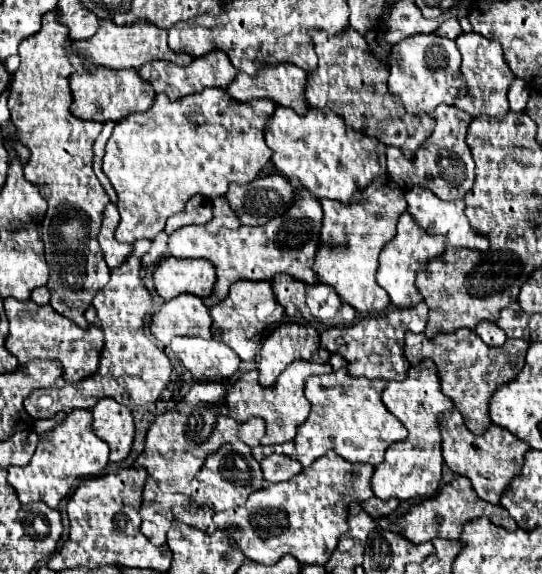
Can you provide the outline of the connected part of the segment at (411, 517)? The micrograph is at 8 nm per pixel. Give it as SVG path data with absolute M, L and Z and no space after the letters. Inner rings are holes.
M457 476L457 478L451 480L447 486L443 486L437 494L433 494L431 498L421 500L417 506L413 506L413 508L401 518L399 524L387 524L387 520L383 520L383 518L379 520L379 524L381 524L381 528L389 528L389 530L393 530L393 526L395 526L395 530L401 532L405 538L413 540L413 544L431 542L433 538L459 540L461 528L463 528L469 520L481 516L481 512L487 514L493 522L497 522L499 526L507 528L507 530L517 530L517 528L519 528L517 522L505 512L505 508L481 504L481 498L473 492L473 486L469 484L469 478L465 478L465 476ZM485 508L487 508L487 510L485 510Z

